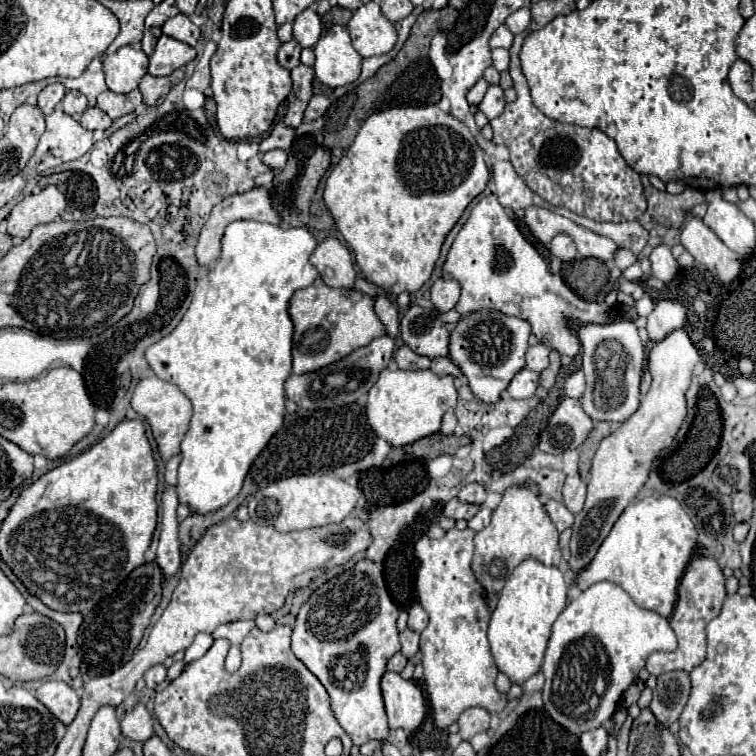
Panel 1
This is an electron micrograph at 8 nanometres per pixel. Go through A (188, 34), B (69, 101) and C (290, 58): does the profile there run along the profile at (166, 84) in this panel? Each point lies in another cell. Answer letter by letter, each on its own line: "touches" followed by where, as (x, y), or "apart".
A: apart
B: apart
C: apart

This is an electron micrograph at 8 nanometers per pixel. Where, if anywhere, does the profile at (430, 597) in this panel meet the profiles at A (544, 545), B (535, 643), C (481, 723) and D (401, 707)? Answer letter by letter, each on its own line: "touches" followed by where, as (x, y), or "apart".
A: touches (480, 584)
B: touches (489, 643)
C: touches (469, 708)
D: touches (426, 697)

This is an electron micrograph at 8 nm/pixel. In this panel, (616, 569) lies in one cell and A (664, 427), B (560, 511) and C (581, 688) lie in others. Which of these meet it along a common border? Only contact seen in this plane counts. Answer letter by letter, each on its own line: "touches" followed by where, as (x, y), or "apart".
A: touches (606, 537)
B: apart
C: touches (628, 594)

